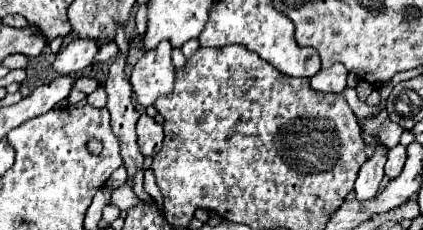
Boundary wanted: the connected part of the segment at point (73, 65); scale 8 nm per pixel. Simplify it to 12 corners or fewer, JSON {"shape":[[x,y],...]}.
{"shape":[[77,38],[65,46],[53,70],[75,74],[93,64],[99,46]]}

